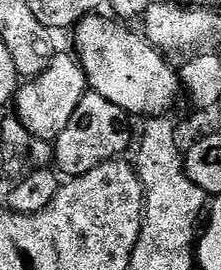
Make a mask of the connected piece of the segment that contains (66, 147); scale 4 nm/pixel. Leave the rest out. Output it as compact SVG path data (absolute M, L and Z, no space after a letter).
M88 90L87 94L81 97L81 105L77 105L61 137L53 140L56 163L54 166L58 174L63 177L84 175L89 173L89 169L97 169L97 165L118 160L122 156L119 154L133 143L130 122L132 123L132 120L127 112L113 105L113 101L105 101L105 97L101 97L96 91Z

